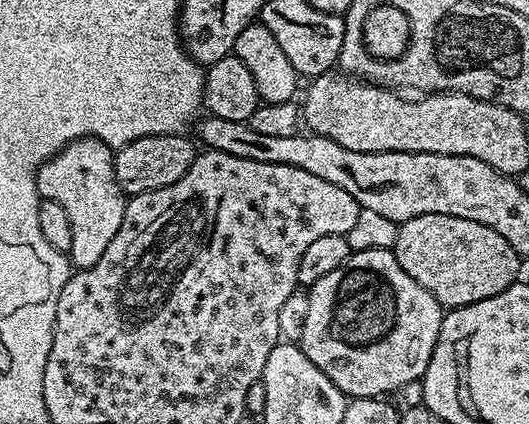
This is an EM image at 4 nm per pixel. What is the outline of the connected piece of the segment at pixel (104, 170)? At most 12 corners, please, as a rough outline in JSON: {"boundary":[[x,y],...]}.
{"boundary":[[75,139],[36,170],[66,209],[71,266],[98,265],[126,196],[113,148]]}

